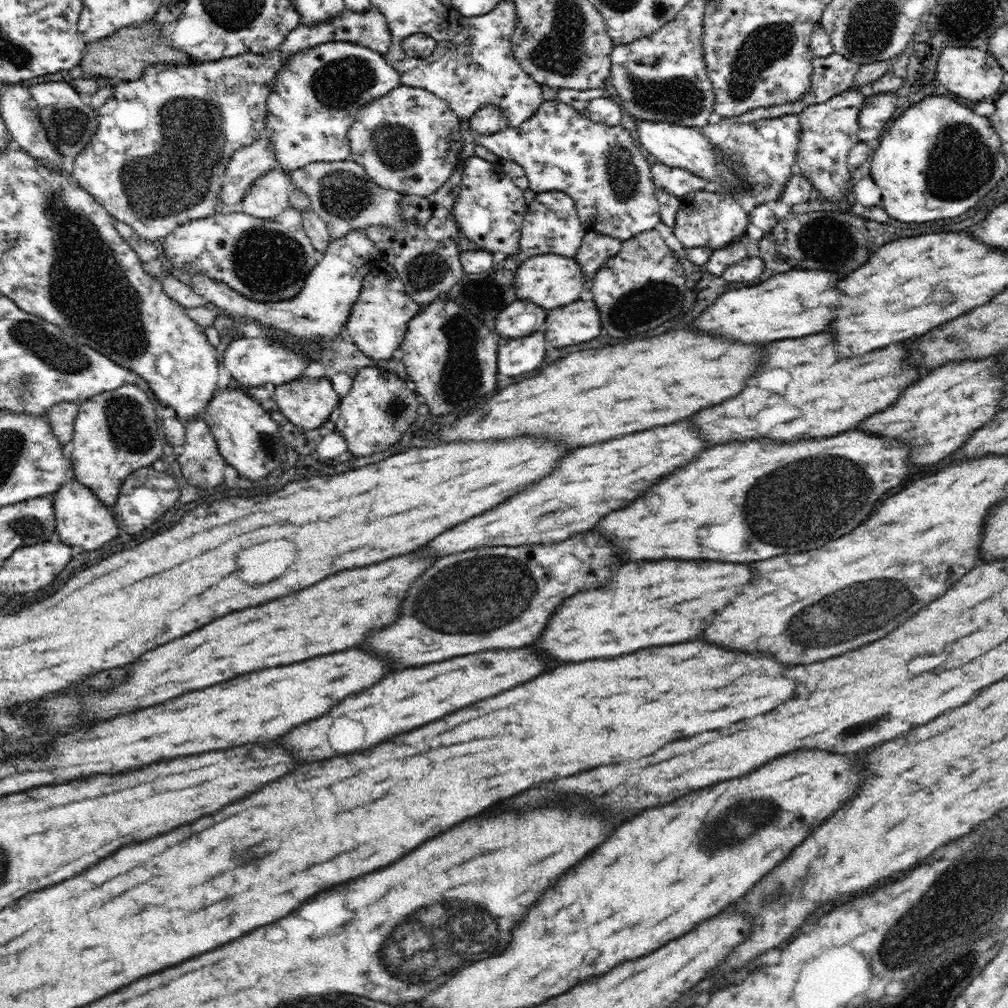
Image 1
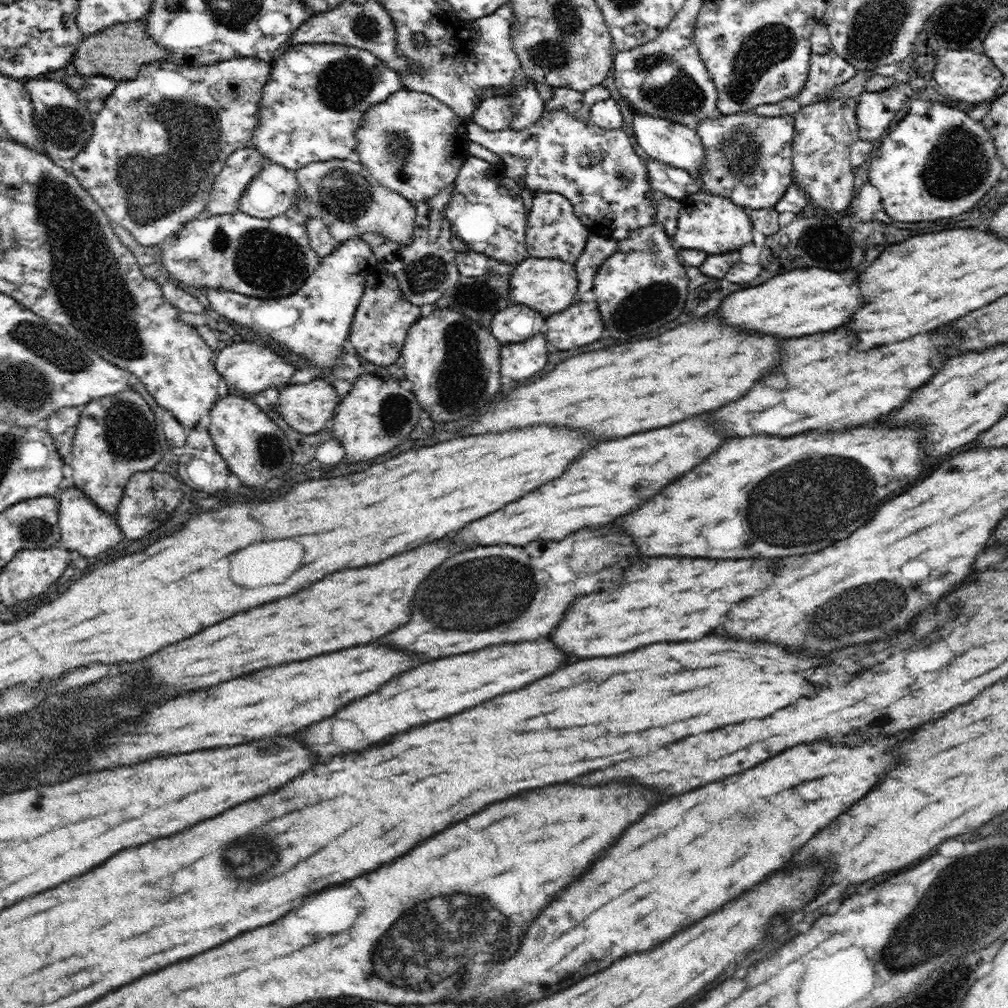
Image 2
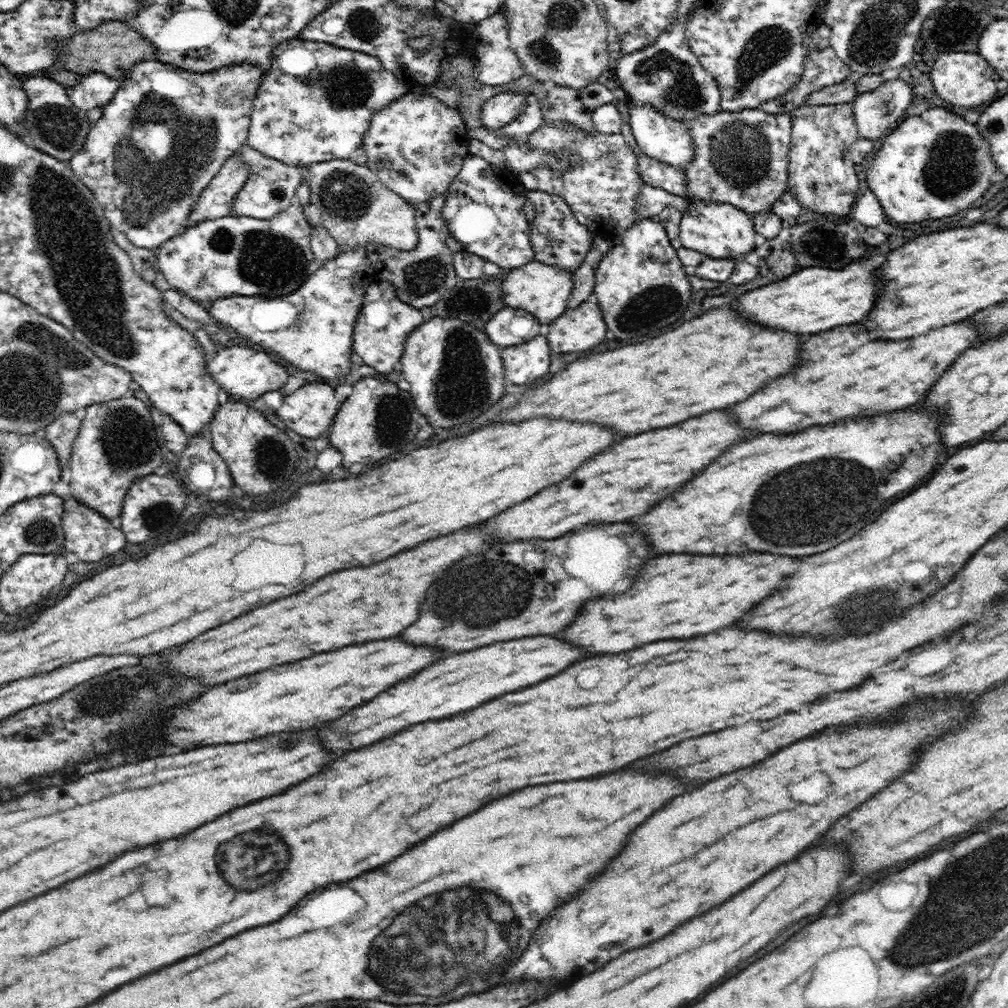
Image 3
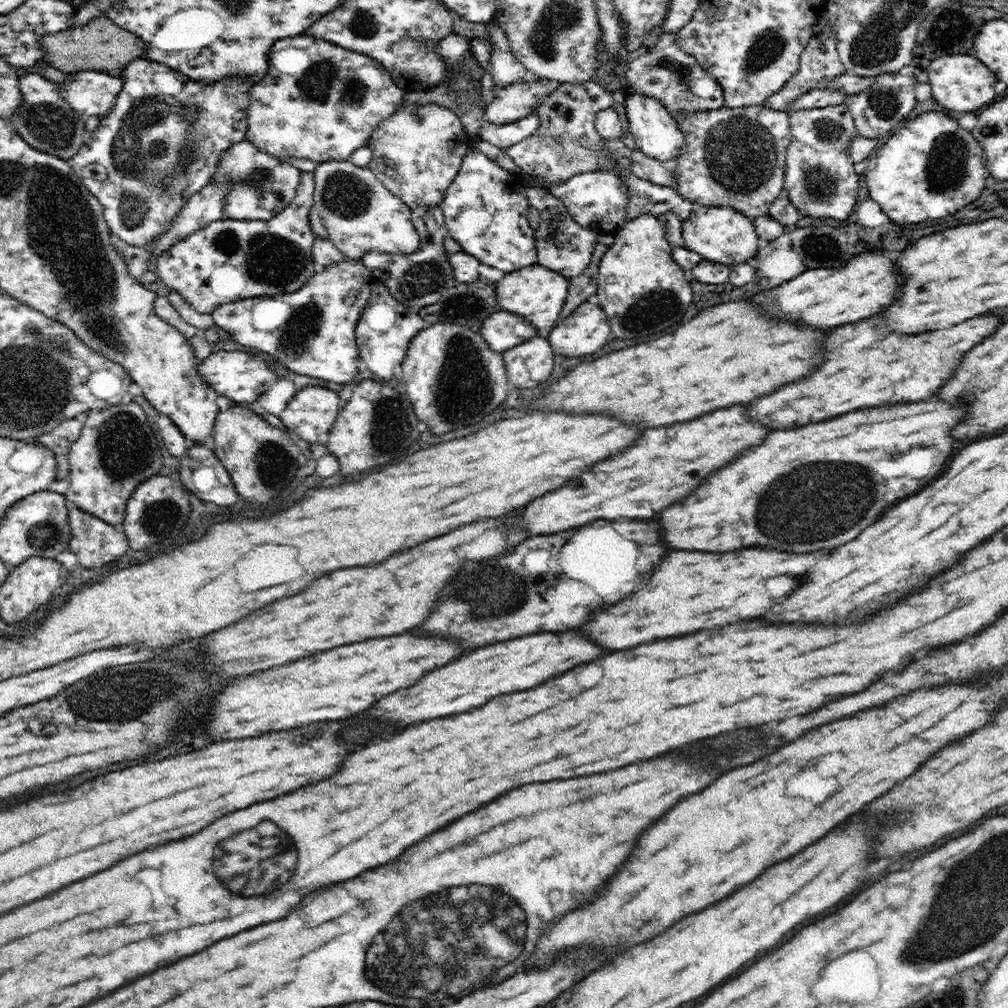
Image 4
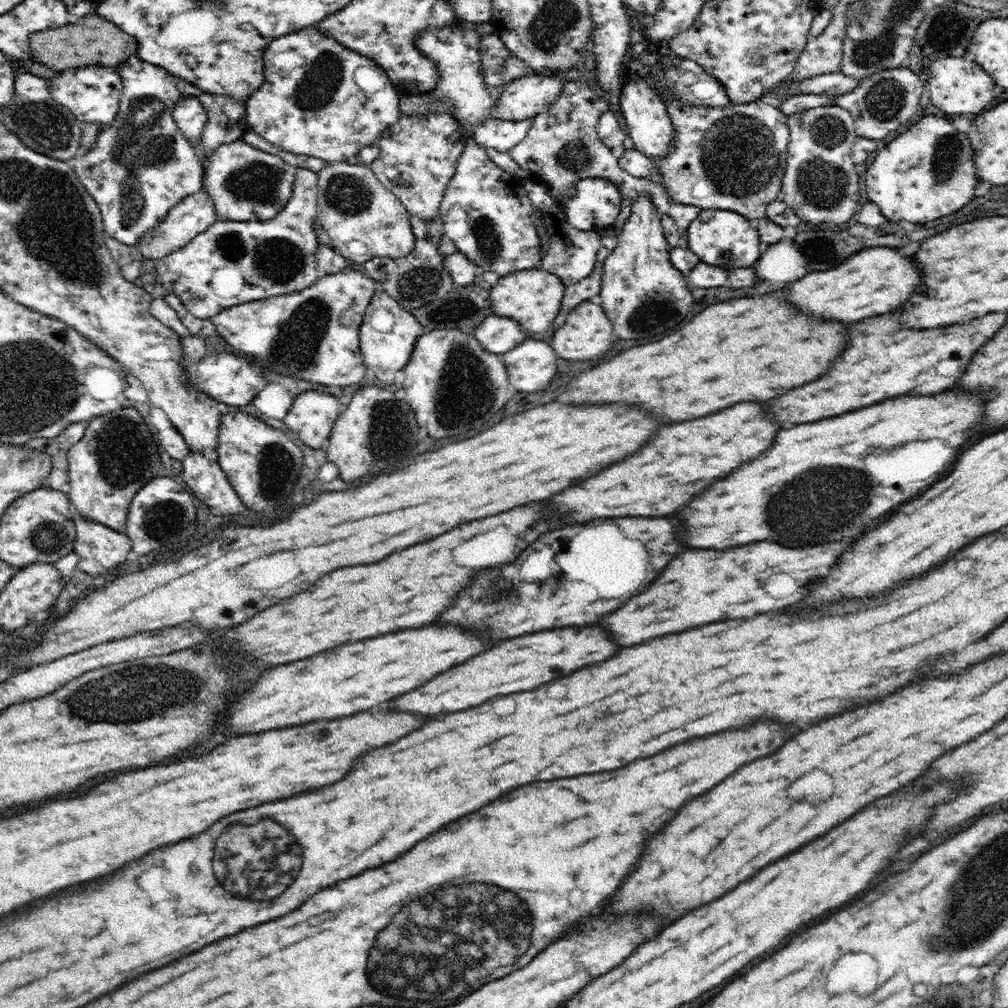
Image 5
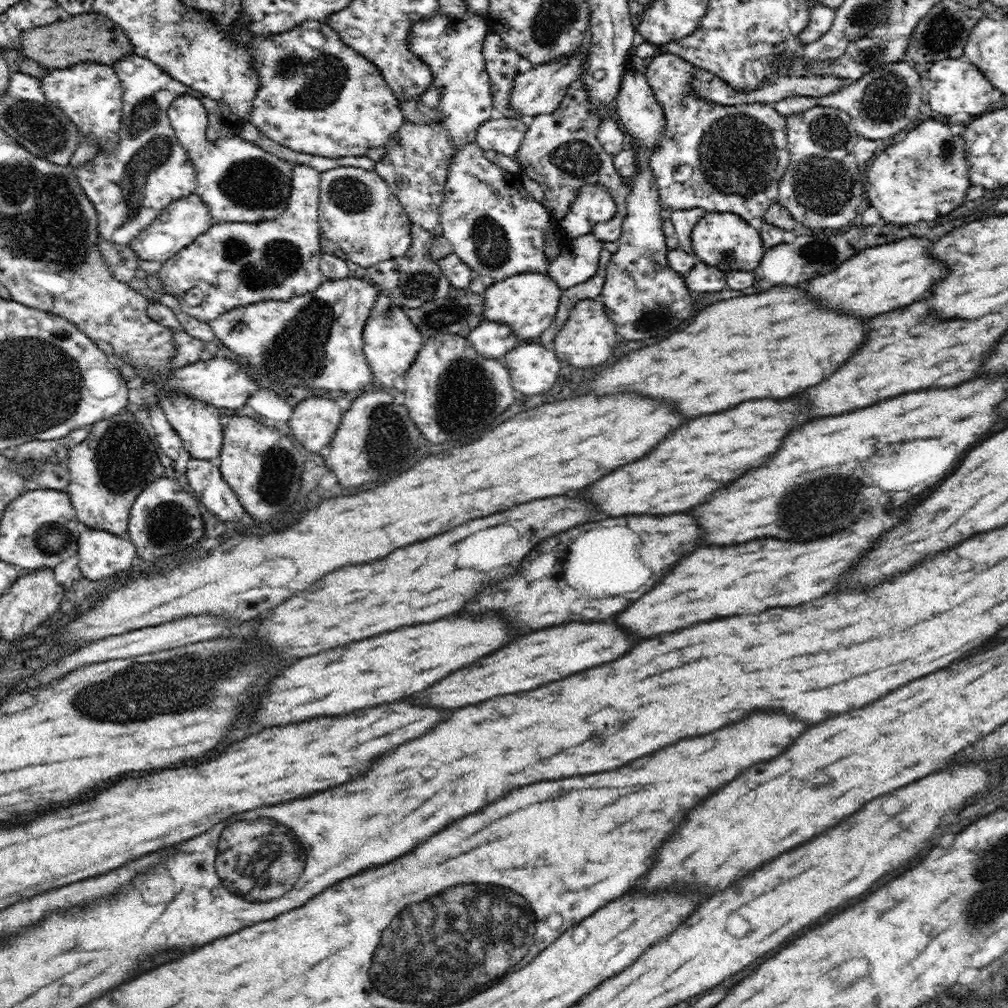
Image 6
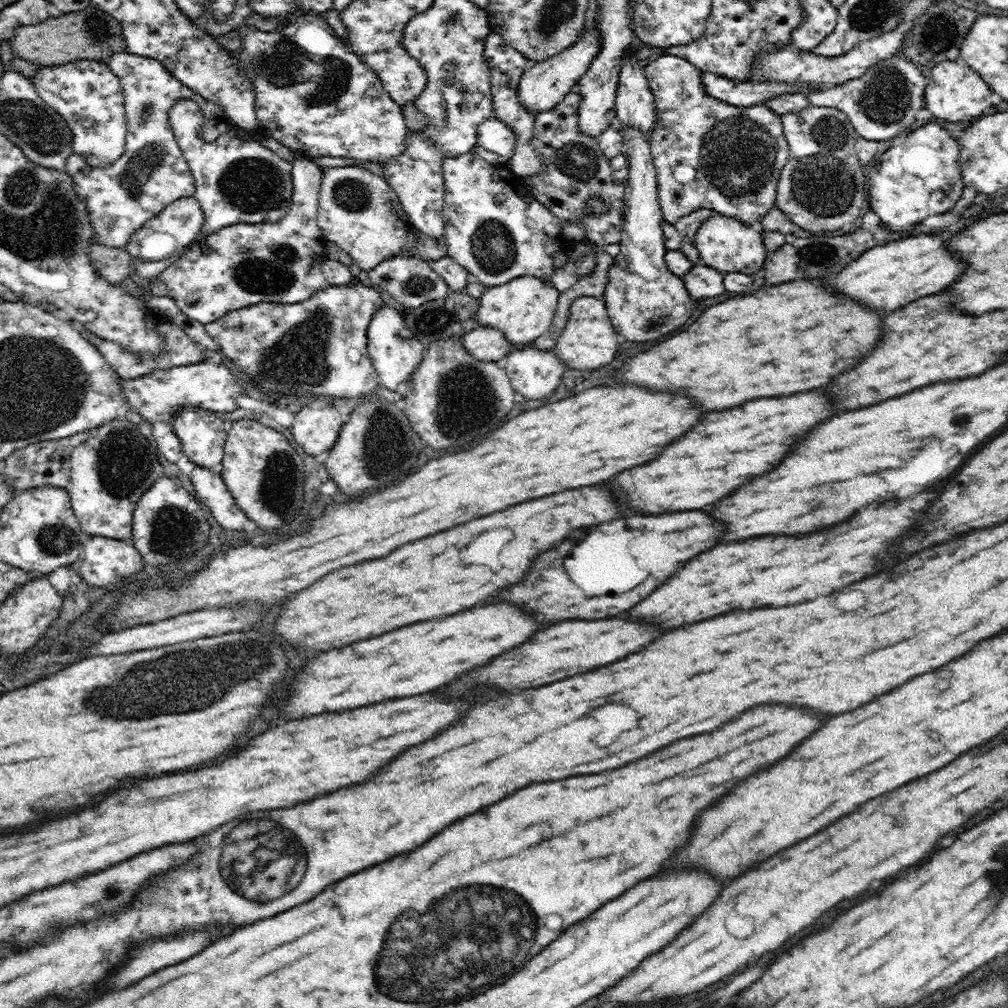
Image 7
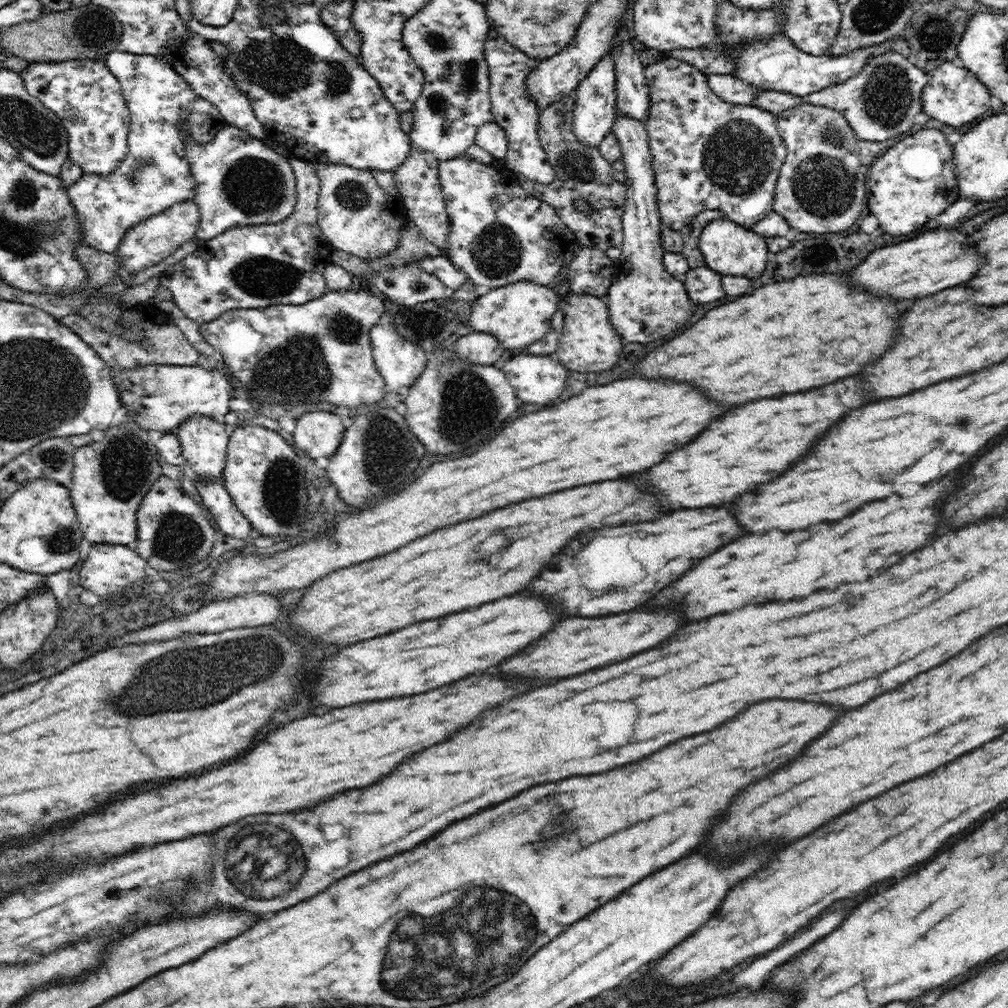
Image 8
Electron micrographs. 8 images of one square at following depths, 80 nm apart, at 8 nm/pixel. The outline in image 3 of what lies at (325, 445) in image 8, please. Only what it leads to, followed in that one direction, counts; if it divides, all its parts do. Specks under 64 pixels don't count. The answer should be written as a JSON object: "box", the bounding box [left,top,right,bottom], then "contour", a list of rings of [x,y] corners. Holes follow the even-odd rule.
{"box":[277,383,341,438],"contour":[[[306,383],[306,386],[298,388],[293,394],[284,398],[284,404],[277,410],[278,416],[288,426],[287,431],[294,431],[306,438],[320,438],[324,434],[324,438],[326,438],[327,429],[334,423],[341,404],[335,394],[334,388],[328,384]]]}

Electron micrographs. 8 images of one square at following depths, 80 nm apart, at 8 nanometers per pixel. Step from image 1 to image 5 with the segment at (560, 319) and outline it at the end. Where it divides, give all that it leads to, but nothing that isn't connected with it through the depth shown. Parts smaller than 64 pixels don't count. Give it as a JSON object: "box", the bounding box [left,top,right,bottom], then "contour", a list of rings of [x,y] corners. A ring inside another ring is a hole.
{"box":[551,295,612,362],"contour":[[[600,295],[593,296],[590,300],[581,302],[567,316],[564,326],[553,331],[551,347],[558,358],[582,362],[604,356],[612,344],[612,322],[606,318]]]}

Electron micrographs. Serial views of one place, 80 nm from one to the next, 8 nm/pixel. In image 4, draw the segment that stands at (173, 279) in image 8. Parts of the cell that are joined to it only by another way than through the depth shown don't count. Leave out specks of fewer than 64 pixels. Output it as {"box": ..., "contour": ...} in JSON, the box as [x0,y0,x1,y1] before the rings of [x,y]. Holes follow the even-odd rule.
{"box":[156,172,315,314],"contour":[[[302,172],[292,202],[270,220],[232,220],[221,218],[196,230],[194,234],[178,240],[168,250],[156,256],[159,280],[171,291],[176,291],[196,312],[212,314],[220,304],[236,302],[254,297],[274,297],[296,292],[302,284],[314,276],[313,244],[315,234],[309,219],[310,208],[314,205],[314,173]]]}

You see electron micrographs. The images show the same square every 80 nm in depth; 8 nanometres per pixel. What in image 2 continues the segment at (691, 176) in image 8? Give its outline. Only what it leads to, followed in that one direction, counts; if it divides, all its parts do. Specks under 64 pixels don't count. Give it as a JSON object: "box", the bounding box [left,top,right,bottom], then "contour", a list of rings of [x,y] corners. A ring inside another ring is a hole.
{"box":[697,111,793,209],"contour":[[[752,111],[705,118],[697,133],[704,145],[704,168],[697,174],[701,191],[725,196],[734,204],[754,209],[770,208],[784,196],[793,182],[793,115],[765,117]]]}

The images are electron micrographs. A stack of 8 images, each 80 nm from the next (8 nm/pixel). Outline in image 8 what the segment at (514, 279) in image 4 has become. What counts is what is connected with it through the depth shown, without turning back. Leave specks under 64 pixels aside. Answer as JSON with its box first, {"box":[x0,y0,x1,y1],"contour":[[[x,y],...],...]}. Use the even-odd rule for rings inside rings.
{"box":[469,280,560,350],"contour":[[[518,280],[479,296],[471,308],[469,325],[471,331],[493,334],[505,350],[526,348],[536,340],[542,340],[550,328],[554,313],[559,308],[560,296],[548,285],[536,284],[529,280]]]}

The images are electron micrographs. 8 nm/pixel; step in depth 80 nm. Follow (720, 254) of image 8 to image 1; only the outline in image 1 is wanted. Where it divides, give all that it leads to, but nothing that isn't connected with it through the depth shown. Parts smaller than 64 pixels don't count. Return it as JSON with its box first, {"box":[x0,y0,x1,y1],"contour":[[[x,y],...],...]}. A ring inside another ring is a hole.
{"box":[673,188,748,251],"contour":[[[704,188],[679,197],[679,209],[676,212],[673,231],[686,250],[702,246],[714,251],[744,236],[748,221],[748,213],[728,192],[720,193],[713,188]]]}

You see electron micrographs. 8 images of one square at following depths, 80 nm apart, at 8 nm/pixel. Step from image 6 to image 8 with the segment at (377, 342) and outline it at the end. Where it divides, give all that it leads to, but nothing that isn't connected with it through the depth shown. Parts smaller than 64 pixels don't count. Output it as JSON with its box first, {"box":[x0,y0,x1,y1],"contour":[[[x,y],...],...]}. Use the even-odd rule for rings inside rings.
{"box":[370,312,427,392],"contour":[[[384,312],[378,322],[370,328],[370,342],[376,369],[385,382],[387,392],[398,392],[403,387],[412,387],[427,366],[426,351],[406,340],[394,326],[394,318]]]}

